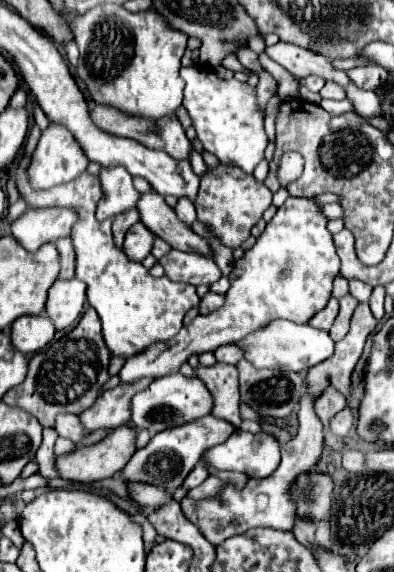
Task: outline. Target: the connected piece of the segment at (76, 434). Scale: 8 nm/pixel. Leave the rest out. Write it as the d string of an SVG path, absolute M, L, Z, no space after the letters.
M61 414L61 416L57 416L55 430L59 432L59 436L69 438L69 440L73 440L75 444L79 444L79 442L87 436L87 430L83 430L81 420L79 420L79 416L75 416L75 414Z

